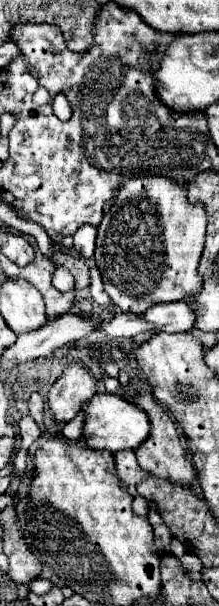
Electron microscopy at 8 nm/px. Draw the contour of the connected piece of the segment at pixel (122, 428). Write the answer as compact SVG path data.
M94 395L88 403L86 421L84 421L84 441L90 449L106 449L106 451L124 451L124 449L138 449L150 435L150 419L146 417L144 409L126 401L118 395Z

